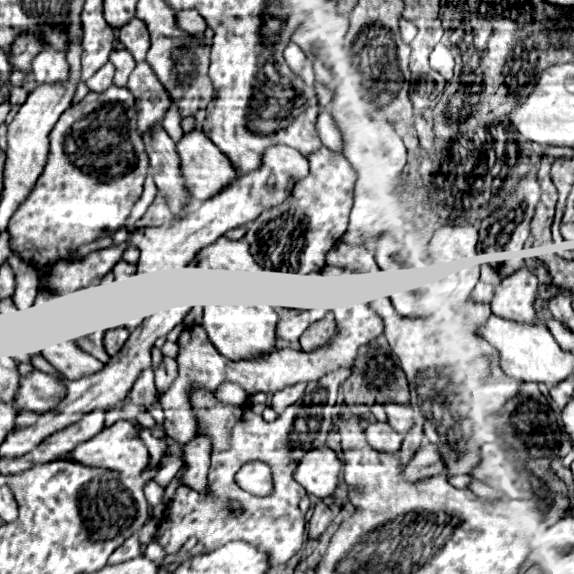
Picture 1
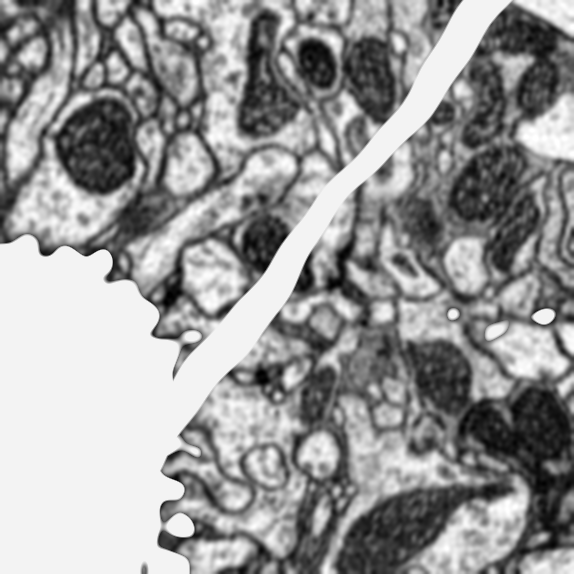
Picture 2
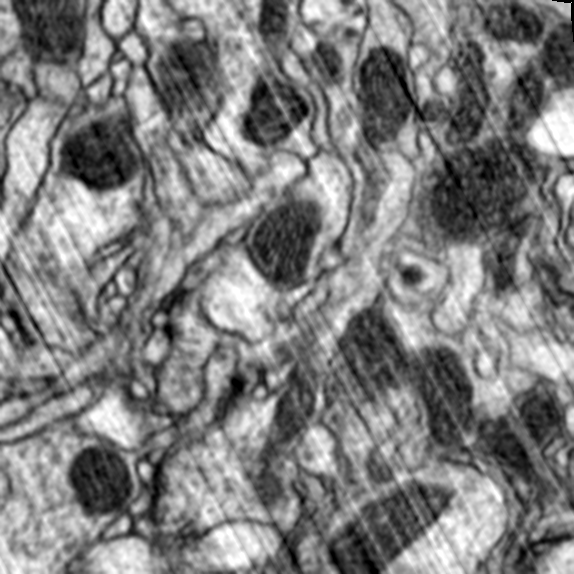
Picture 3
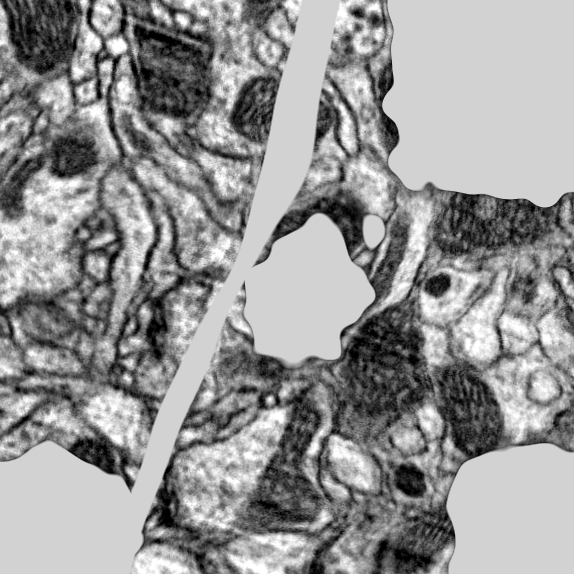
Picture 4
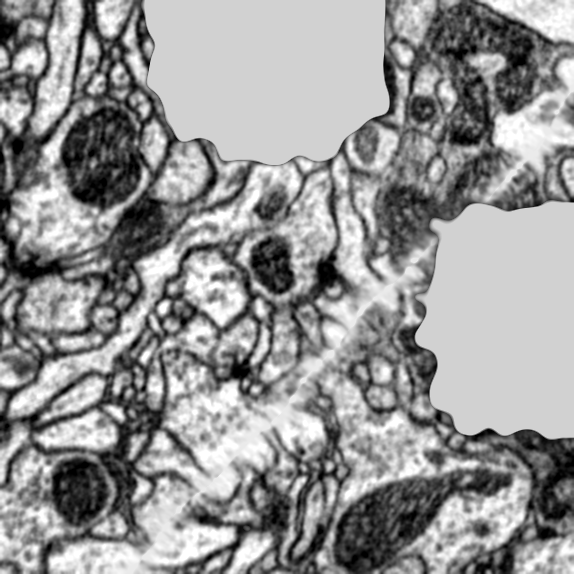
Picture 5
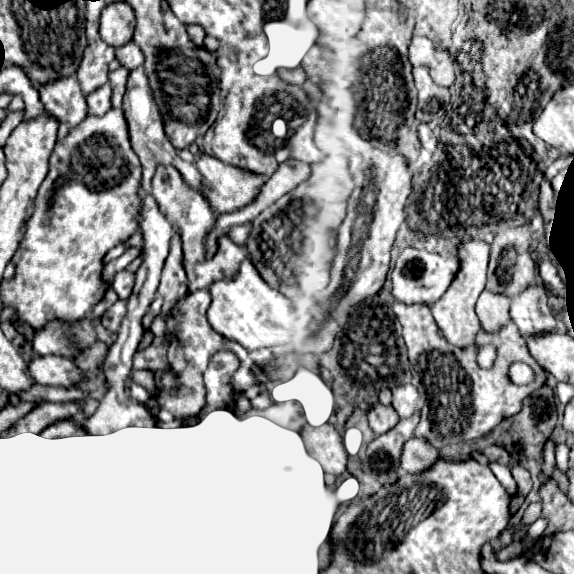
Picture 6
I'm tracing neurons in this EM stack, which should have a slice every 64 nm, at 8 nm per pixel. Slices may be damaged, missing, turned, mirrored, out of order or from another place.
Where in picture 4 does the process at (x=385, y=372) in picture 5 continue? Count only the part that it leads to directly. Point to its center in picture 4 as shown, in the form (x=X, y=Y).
(x=430, y=418)

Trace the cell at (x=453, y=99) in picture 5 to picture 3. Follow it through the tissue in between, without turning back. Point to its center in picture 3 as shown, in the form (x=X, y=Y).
(x=445, y=81)

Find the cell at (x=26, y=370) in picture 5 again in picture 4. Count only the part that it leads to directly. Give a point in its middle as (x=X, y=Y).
(x=62, y=362)

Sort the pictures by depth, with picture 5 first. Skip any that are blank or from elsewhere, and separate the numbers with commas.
5, 2, 1, 3, 6, 4

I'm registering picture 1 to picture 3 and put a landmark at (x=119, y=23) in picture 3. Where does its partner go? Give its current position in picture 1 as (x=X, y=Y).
(x=119, y=16)

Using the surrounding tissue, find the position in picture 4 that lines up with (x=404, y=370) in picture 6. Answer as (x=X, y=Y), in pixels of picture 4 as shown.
(x=419, y=383)

